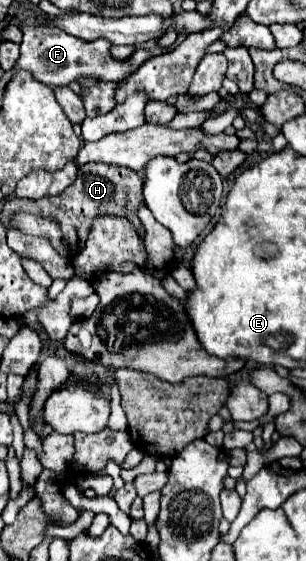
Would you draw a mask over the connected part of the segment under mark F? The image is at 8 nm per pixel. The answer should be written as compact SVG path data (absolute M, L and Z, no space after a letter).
M44 28L22 30L22 34L24 34L22 44L20 44L22 56L16 62L16 68L28 70L38 82L42 82L46 86L70 86L72 82L78 82L78 84L80 82L122 82L134 70L138 70L138 66L142 66L142 62L146 62L146 58L150 58L154 54L165 54L172 50L172 48L160 47L156 38L151 40L152 48L138 48L132 56L118 60L110 52L112 42L108 42L104 38L86 42L82 38L74 38L74 36L62 34L62 32L46 34Z

